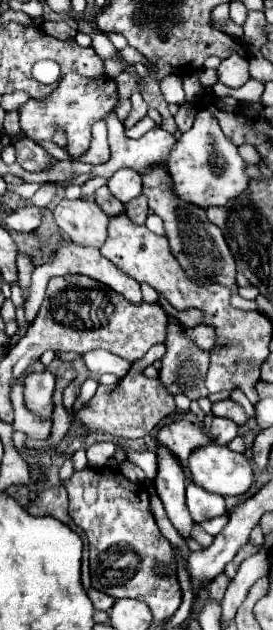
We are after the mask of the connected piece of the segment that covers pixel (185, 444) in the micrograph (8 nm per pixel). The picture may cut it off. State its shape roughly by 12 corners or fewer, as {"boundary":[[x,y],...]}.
{"boundary":[[182,418],[162,426],[158,442],[186,470],[188,454],[210,444],[200,426]]}

